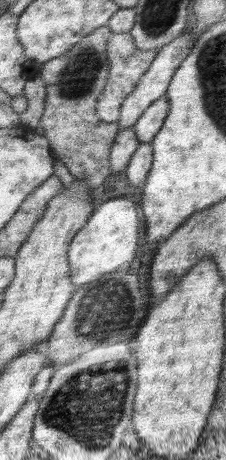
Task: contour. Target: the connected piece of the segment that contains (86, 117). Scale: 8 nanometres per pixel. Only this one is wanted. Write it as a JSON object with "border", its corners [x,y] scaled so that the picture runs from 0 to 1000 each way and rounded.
{"border":[[[473,57],[416,63],[407,72],[376,76],[345,93],[332,93],[301,113],[283,113],[239,130],[195,135],[173,159],[204,191],[195,246],[173,270],[195,283],[195,298],[217,304],[217,317],[248,337],[248,346],[296,363],[327,387],[372,389],[376,396],[398,396],[398,402],[420,402],[420,407],[442,407],[491,380],[487,341],[522,289],[513,267],[460,267],[425,252],[420,241],[425,224],[451,211],[487,165],[473,89],[500,74]]]}

